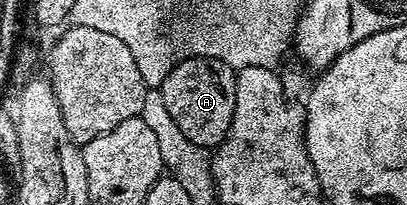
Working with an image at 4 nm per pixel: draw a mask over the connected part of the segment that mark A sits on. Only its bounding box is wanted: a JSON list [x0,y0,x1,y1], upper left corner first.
[159,58,235,148]

